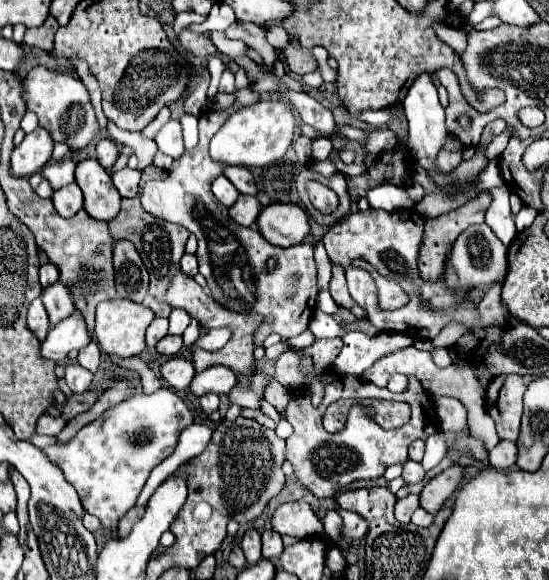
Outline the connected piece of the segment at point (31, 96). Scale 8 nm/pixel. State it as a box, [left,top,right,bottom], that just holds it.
[22,66,100,150]

